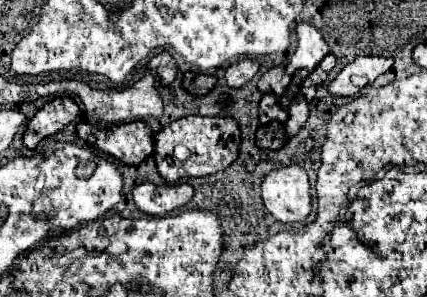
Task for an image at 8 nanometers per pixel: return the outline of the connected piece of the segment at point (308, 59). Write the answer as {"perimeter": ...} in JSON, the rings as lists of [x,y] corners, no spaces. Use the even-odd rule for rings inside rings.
{"perimeter":[[[298,24],[296,32],[298,32],[298,48],[286,66],[288,74],[294,74],[300,68],[314,70],[320,64],[320,60],[326,54],[330,54],[326,40],[312,24]]]}

